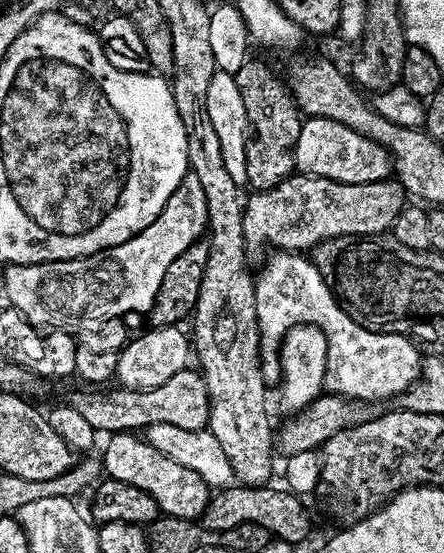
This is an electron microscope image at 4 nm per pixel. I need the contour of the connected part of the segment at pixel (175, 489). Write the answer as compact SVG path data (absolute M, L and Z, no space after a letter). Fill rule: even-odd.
M133 432L113 434L107 441L110 442L107 443L106 450L100 453L100 458L105 476L109 480L132 483L132 487L148 491L148 495L156 499L159 510L165 516L190 521L201 518L211 499L212 489L200 474L176 463Z

